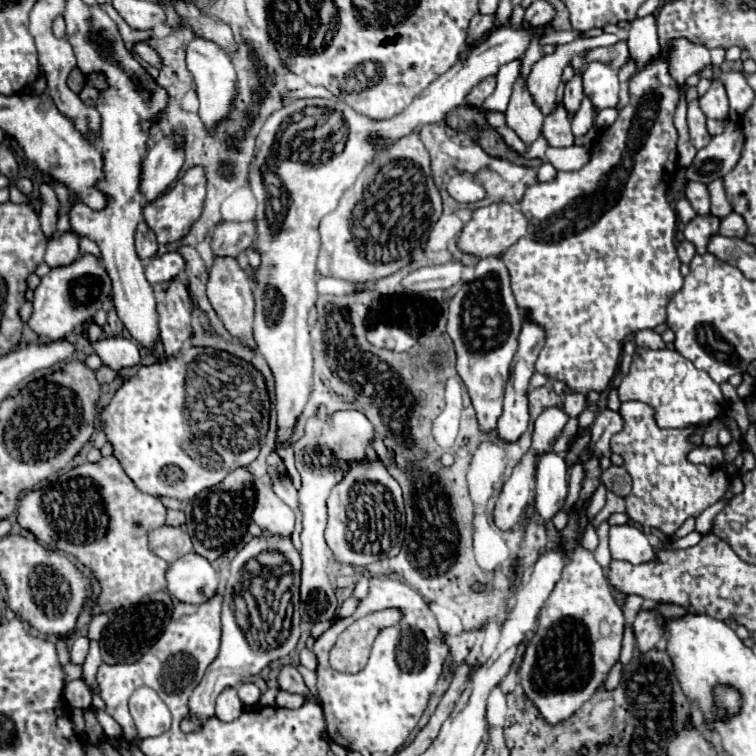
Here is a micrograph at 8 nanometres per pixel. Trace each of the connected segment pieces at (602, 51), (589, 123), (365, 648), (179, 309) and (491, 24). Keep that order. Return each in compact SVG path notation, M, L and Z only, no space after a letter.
M620 40L620 42L616 42L614 46L606 46L606 48L594 48L594 50L590 50L590 52L586 54L586 58L584 58L582 68L586 68L588 60L600 60L600 62L608 64L610 68L618 70L618 68L622 68L622 66L628 62L628 58L630 58L628 44L626 44L626 40Z
M584 96L582 104L580 104L580 110L576 112L576 118L572 120L572 134L578 138L578 136L584 136L590 128L594 126L594 116L592 116L592 102Z
M388 608L380 612L372 612L364 618L358 618L352 626L348 626L336 640L332 652L330 652L330 664L334 670L354 674L364 668L368 662L372 644L376 634L386 628L394 626L402 620L402 610Z
M180 278L170 280L166 294L158 304L160 316L160 340L166 354L176 354L192 336L194 306L188 296L188 288Z
M480 12L474 14L470 20L470 28L468 28L466 46L460 52L460 60L468 60L472 48L486 42L492 32L496 32L496 14L480 14Z

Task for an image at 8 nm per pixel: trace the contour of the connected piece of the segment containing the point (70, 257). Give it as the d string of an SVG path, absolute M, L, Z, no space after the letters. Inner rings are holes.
M64 232L58 238L50 238L46 254L44 254L44 262L50 268L58 268L58 266L68 266L78 258L78 236L74 232Z

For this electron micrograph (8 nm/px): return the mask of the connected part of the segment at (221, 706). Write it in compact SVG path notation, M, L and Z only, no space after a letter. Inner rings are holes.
M228 688L228 692L222 692L216 702L216 718L222 722L232 722L244 712L244 706L240 704L240 698L236 696L236 688Z

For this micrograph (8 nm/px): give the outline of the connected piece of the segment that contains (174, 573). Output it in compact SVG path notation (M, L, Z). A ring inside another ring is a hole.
M190 552L166 568L168 592L180 602L202 604L212 598L218 588L216 570L206 558L196 552Z

